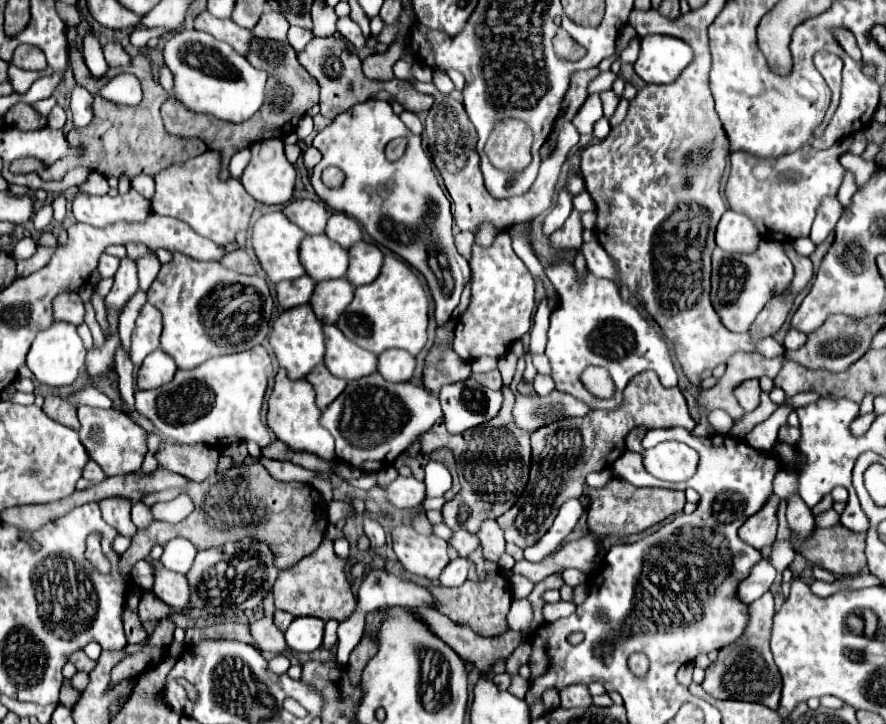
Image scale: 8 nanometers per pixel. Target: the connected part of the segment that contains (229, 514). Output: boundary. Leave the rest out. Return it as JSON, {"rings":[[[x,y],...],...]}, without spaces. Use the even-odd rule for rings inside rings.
{"rings":[[[249,463],[239,469],[217,473],[201,483],[187,483],[185,491],[195,503],[195,511],[181,523],[153,521],[147,529],[139,531],[133,537],[131,547],[121,555],[121,573],[129,577],[131,567],[149,555],[151,547],[165,547],[167,541],[175,537],[185,537],[195,543],[197,549],[209,549],[223,545],[227,541],[241,541],[245,537],[267,541],[275,553],[275,563],[279,569],[289,569],[299,563],[303,557],[313,553],[323,541],[327,529],[327,503],[323,497],[309,485],[303,483],[283,483],[271,477],[263,463]],[[213,503],[221,503],[221,521],[211,521],[215,513]]]}

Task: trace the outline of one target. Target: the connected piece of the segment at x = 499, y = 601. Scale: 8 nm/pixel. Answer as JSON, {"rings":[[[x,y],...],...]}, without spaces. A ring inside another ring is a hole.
{"rings":[[[497,571],[495,575],[487,575],[481,581],[465,581],[461,587],[443,587],[443,585],[429,585],[429,593],[435,597],[435,609],[441,611],[445,617],[455,621],[457,625],[471,627],[475,633],[493,637],[509,631],[507,625],[507,613],[513,601],[509,579]]]}

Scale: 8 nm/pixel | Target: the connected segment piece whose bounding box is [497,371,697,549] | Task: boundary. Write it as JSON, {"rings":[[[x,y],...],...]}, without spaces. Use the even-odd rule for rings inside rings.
{"rings":[[[643,371],[635,375],[623,391],[623,401],[613,411],[593,409],[585,417],[565,417],[551,425],[539,427],[531,433],[531,477],[529,483],[513,505],[511,511],[497,519],[499,527],[505,531],[505,541],[515,543],[521,549],[535,545],[553,525],[559,507],[573,497],[579,497],[585,487],[585,475],[589,471],[599,471],[611,465],[623,451],[625,439],[635,427],[685,427],[695,429],[695,421],[689,413],[687,401],[679,387],[667,389],[661,385],[653,371]]]}

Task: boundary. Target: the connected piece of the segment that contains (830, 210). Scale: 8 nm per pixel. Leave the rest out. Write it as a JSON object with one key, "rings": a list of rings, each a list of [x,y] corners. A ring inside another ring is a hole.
{"rings":[[[825,199],[823,205],[819,207],[817,211],[817,217],[815,217],[815,223],[813,223],[813,229],[811,229],[811,241],[815,245],[819,245],[821,241],[827,239],[827,235],[835,229],[839,217],[843,213],[843,207],[837,203],[837,199]]]}

